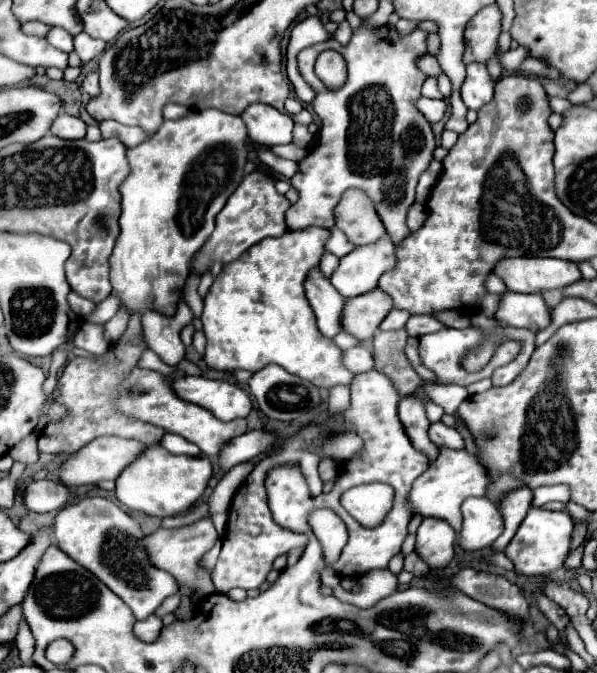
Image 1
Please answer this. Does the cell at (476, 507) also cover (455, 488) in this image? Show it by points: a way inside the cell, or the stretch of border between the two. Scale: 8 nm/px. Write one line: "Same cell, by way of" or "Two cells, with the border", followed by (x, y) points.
Two cells, with the border (458, 536), (460, 535), (461, 525), (463, 522), (463, 516), (460, 512), (461, 505), (471, 497), (486, 497)

